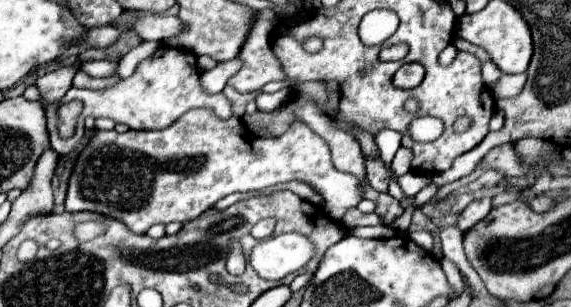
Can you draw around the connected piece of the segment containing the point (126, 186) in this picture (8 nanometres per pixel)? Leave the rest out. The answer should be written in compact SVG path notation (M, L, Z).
M196 110L184 114L176 124L164 130L138 132L128 130L118 134L116 130L94 130L86 148L78 154L72 176L68 180L66 194L66 210L90 210L112 216L124 222L134 234L146 234L146 230L154 224L170 224L170 222L190 222L198 218L202 212L212 208L212 204L234 192L252 192L264 190L284 182L306 182L310 184L326 202L326 214L332 220L340 220L344 208L356 206L360 198L360 184L354 176L338 172L330 160L328 144L314 134L304 122L296 122L290 130L280 138L258 138L248 132L240 118L220 120L212 116L212 112Z

